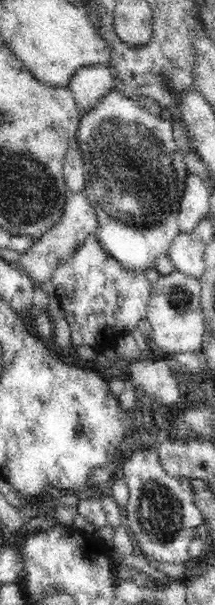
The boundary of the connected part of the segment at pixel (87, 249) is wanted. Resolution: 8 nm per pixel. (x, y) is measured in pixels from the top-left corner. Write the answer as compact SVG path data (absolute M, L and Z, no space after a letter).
M87 233L83 242L77 242L75 249L65 257L59 257L54 271L51 273L51 281L57 289L58 299L66 320L69 324L69 347L65 349L75 350L79 347L92 347L95 352L110 354L115 352L116 343L123 336L129 335L143 319L147 318L148 301L151 297L153 284L143 272L134 272L125 269L114 257L111 257L99 243L94 233Z

